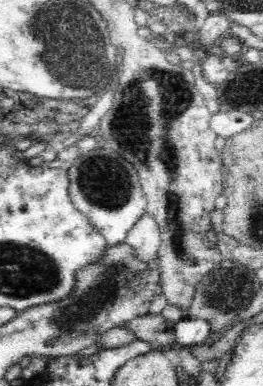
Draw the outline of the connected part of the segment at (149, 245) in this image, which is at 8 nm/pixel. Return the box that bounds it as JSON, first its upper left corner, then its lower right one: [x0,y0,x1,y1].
[124,211,160,265]

